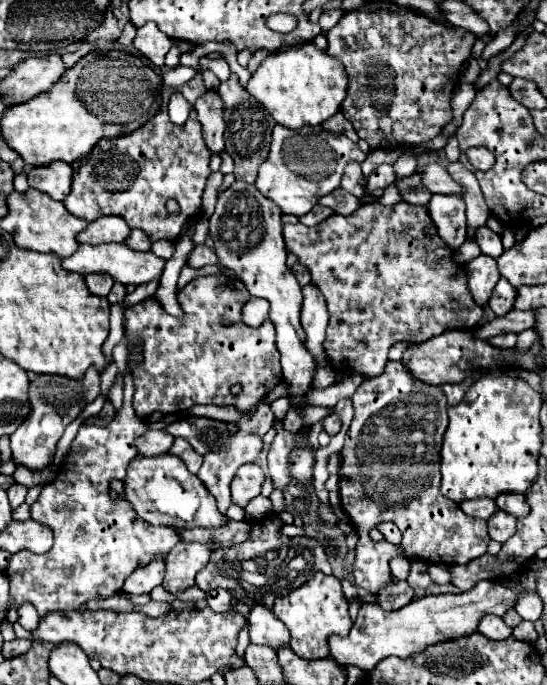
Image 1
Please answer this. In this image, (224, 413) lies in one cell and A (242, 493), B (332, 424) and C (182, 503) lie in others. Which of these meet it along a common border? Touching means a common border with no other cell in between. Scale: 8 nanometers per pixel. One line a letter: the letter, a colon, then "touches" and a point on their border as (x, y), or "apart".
A: touches (234, 476)
B: apart
C: touches (211, 494)

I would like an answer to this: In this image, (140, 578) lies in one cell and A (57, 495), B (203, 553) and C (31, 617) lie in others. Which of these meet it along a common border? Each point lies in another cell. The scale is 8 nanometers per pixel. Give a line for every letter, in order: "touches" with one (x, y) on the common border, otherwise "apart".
A: touches (139, 567)
B: touches (165, 569)
C: apart

